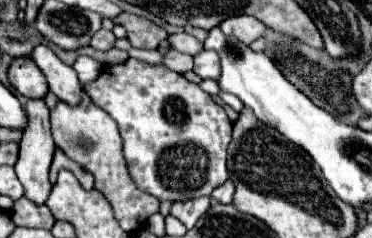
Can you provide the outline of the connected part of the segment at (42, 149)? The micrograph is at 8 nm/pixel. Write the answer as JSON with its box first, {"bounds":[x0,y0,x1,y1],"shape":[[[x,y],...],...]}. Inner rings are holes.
{"bounds":[16,100,56,206],"shape":[[[28,100],[26,110],[28,110],[30,122],[28,122],[28,128],[24,130],[24,136],[20,142],[20,158],[16,162],[16,174],[24,186],[24,196],[40,206],[48,200],[48,194],[52,190],[52,184],[48,182],[48,170],[52,164],[56,144],[54,144],[52,132],[50,132],[50,110],[48,110],[46,102],[44,100]]]}

